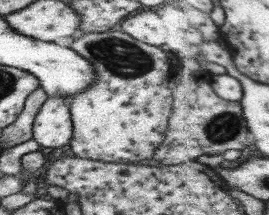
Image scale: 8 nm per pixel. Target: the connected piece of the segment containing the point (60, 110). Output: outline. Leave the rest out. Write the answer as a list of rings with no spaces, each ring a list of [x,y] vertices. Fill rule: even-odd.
[[[60,96],[47,97],[36,112],[31,133],[32,140],[47,151],[68,144],[72,121],[66,100]]]

